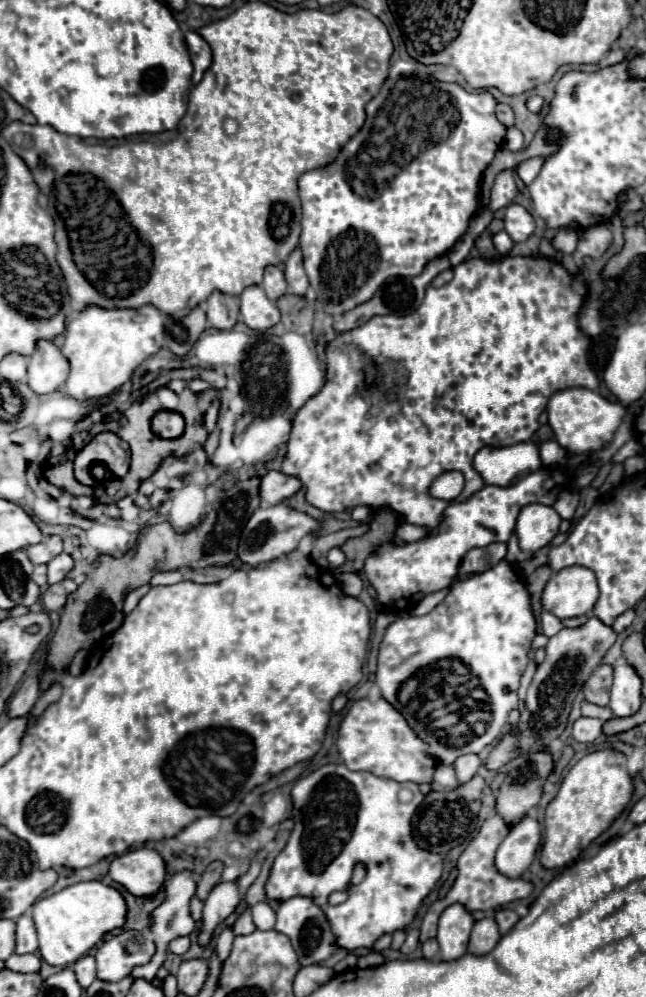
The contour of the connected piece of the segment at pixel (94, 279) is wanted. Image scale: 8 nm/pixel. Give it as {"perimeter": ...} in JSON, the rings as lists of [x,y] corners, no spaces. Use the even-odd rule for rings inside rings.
{"perimeter":[[[251,1],[251,3],[245,3],[243,7],[235,9],[235,11],[233,11],[231,15],[227,15],[225,19],[219,19],[219,21],[213,21],[213,23],[201,27],[199,33],[203,35],[203,39],[205,39],[205,41],[211,45],[211,49],[213,49],[213,63],[211,63],[211,67],[205,71],[203,79],[190,90],[187,100],[187,113],[185,113],[185,117],[181,119],[181,123],[177,125],[177,129],[173,129],[173,131],[163,131],[163,133],[155,133],[155,135],[137,135],[137,137],[129,137],[127,141],[123,141],[123,143],[119,143],[119,145],[113,145],[113,147],[109,147],[109,145],[99,145],[99,143],[97,143],[97,145],[89,145],[89,143],[85,143],[85,141],[79,139],[79,137],[69,137],[69,135],[63,135],[63,133],[55,131],[51,125],[25,125],[25,123],[21,123],[21,121],[13,121],[11,125],[7,125],[7,127],[1,131],[1,135],[7,139],[7,143],[11,145],[11,149],[13,149],[29,167],[33,167],[33,171],[35,171],[35,167],[37,167],[37,157],[41,157],[41,155],[47,155],[47,161],[45,161],[45,163],[47,163],[49,167],[53,167],[53,171],[55,171],[55,177],[53,177],[51,185],[47,183],[47,177],[35,177],[35,181],[41,183],[41,191],[47,193],[47,197],[49,197],[49,215],[55,219],[55,243],[57,243],[57,249],[59,249],[59,251],[57,251],[57,263],[59,263],[59,267],[61,267],[61,271],[63,271],[63,277],[65,277],[65,283],[67,283],[67,287],[69,287],[69,297],[71,297],[71,309],[73,309],[73,311],[81,311],[83,307],[87,307],[87,305],[91,305],[91,303],[93,303],[93,305],[99,305],[99,307],[105,307],[105,309],[141,307],[141,305],[151,303],[151,305],[155,305],[159,311],[163,311],[163,313],[167,313],[167,315],[171,315],[171,317],[183,317],[183,315],[187,315],[195,305],[199,305],[201,301],[205,301],[213,291],[221,291],[221,293],[229,293],[229,295],[241,295],[241,291],[243,291],[245,287],[259,285],[261,279],[263,279],[263,269],[265,269],[267,265],[281,265],[281,263],[287,259],[287,255],[289,255],[289,253],[297,247],[297,243],[299,243],[299,233],[301,233],[301,225],[299,225],[299,221],[301,221],[301,203],[299,203],[299,195],[297,195],[297,179],[299,179],[299,175],[303,175],[305,171],[311,171],[311,169],[317,169],[317,167],[323,167],[323,165],[331,163],[331,161],[337,157],[337,153],[341,151],[341,147],[363,127],[363,123],[365,123],[365,105],[369,103],[369,99],[373,99],[373,97],[379,93],[383,81],[387,79],[387,73],[389,73],[389,57],[391,57],[391,53],[393,53],[393,43],[391,43],[391,39],[389,39],[387,27],[385,27],[373,13],[369,13],[367,9],[357,7],[357,5],[345,5],[343,9],[339,9],[339,11],[335,11],[335,13],[325,13],[325,11],[319,11],[319,9],[301,9],[301,11],[297,11],[297,13],[281,13],[279,9],[275,9],[275,7],[271,7],[271,5],[263,3],[263,1]],[[71,251],[73,251],[73,257],[75,257],[75,261],[73,261],[73,263],[75,263],[75,269],[77,269],[81,275],[71,275],[71,273],[73,273],[73,271],[71,271],[71,263],[69,263],[69,259],[73,259],[73,257],[71,257]]]}

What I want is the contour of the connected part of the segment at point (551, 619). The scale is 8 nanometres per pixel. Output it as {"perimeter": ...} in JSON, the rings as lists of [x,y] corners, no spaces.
{"perimeter":[[[543,609],[543,613],[541,613],[541,627],[543,627],[543,633],[545,633],[547,637],[553,637],[555,633],[559,633],[559,631],[563,629],[563,623],[561,623],[559,617],[555,617],[553,613],[547,613],[547,611]]]}

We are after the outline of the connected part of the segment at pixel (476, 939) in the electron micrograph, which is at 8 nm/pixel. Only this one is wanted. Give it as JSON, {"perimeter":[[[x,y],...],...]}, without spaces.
{"perimeter":[[[485,917],[481,921],[475,921],[471,939],[469,939],[469,951],[475,955],[485,955],[489,953],[497,941],[501,939],[501,933],[497,929],[497,923],[491,917]]]}

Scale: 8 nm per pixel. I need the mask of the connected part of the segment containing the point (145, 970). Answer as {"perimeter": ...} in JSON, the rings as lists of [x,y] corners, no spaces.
{"perimeter":[[[179,871],[175,873],[167,885],[165,885],[165,899],[151,911],[149,915],[149,931],[151,931],[151,937],[155,937],[157,941],[157,953],[153,955],[153,959],[147,963],[147,965],[141,965],[141,967],[135,967],[131,977],[133,979],[145,979],[145,981],[153,981],[155,975],[157,975],[157,969],[163,965],[165,957],[167,957],[167,945],[175,939],[175,937],[181,937],[181,935],[189,935],[191,931],[195,931],[195,921],[191,919],[189,915],[189,899],[195,895],[195,887],[197,883],[193,881],[191,877],[193,873],[191,871]]]}

